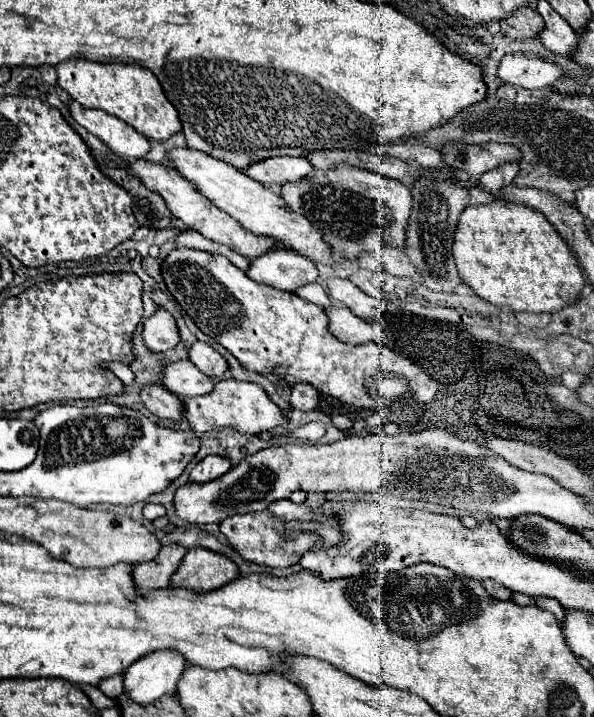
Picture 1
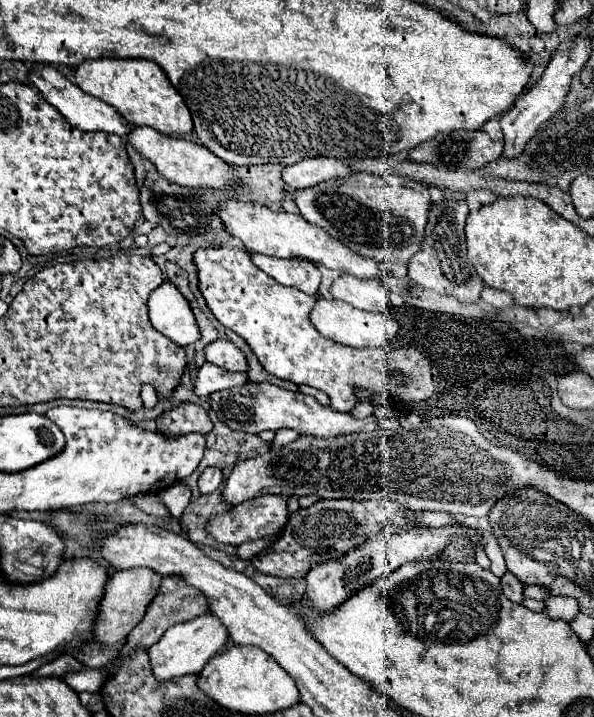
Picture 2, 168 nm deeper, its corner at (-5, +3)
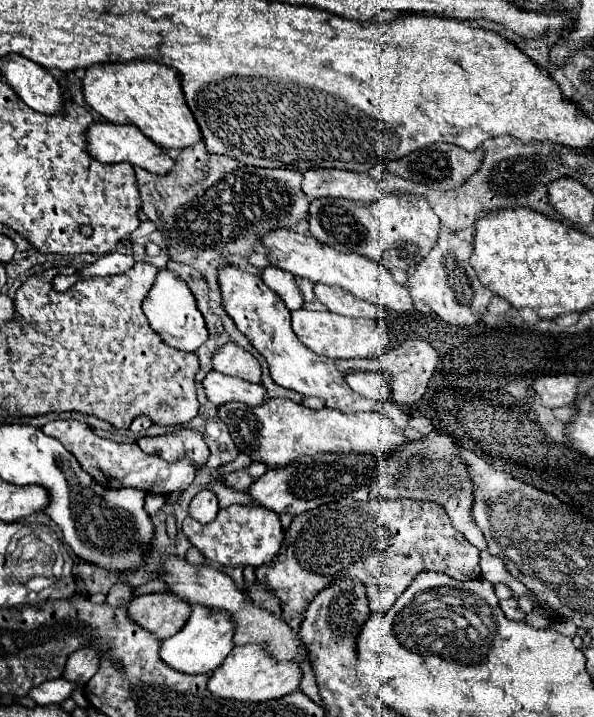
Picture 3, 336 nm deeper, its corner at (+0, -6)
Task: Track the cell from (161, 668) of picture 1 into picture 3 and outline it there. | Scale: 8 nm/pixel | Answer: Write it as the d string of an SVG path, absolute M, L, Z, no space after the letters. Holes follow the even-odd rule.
M190 603L190 607L192 607L190 619L182 627L182 631L178 631L174 637L162 641L160 657L172 669L188 673L188 675L212 673L222 665L226 655L232 651L236 625L230 623L228 611L218 611L214 607L204 607L204 605L198 605L198 603Z

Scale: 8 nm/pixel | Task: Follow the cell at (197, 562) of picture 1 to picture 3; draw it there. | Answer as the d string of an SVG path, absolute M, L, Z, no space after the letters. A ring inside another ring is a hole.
M148 593L130 601L128 617L158 639L168 639L184 627L190 605L174 593Z

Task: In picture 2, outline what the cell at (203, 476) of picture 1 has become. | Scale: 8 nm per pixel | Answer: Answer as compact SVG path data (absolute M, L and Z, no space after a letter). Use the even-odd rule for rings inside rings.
M209 466L199 476L199 490L201 490L201 494L211 494L219 488L221 482L223 482L223 470L217 466Z

